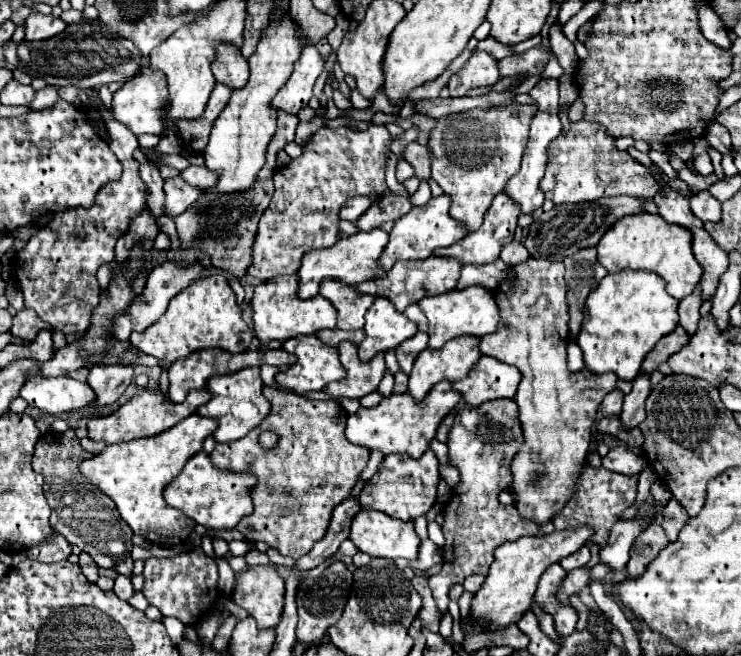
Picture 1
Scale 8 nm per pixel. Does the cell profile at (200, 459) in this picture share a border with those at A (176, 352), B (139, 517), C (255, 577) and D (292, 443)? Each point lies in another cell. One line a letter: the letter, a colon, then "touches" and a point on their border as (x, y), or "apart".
A: apart
B: touches (170, 482)
C: apart
D: touches (238, 472)

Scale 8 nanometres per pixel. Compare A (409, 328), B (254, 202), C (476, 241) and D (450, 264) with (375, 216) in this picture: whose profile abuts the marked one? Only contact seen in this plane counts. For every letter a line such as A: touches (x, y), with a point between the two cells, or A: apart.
A: apart
B: apart
C: apart
D: apart

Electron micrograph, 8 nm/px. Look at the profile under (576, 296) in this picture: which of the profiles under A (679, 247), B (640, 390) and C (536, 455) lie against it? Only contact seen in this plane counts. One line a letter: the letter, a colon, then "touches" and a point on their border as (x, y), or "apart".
A: touches (599, 261)
B: apart
C: touches (565, 297)

